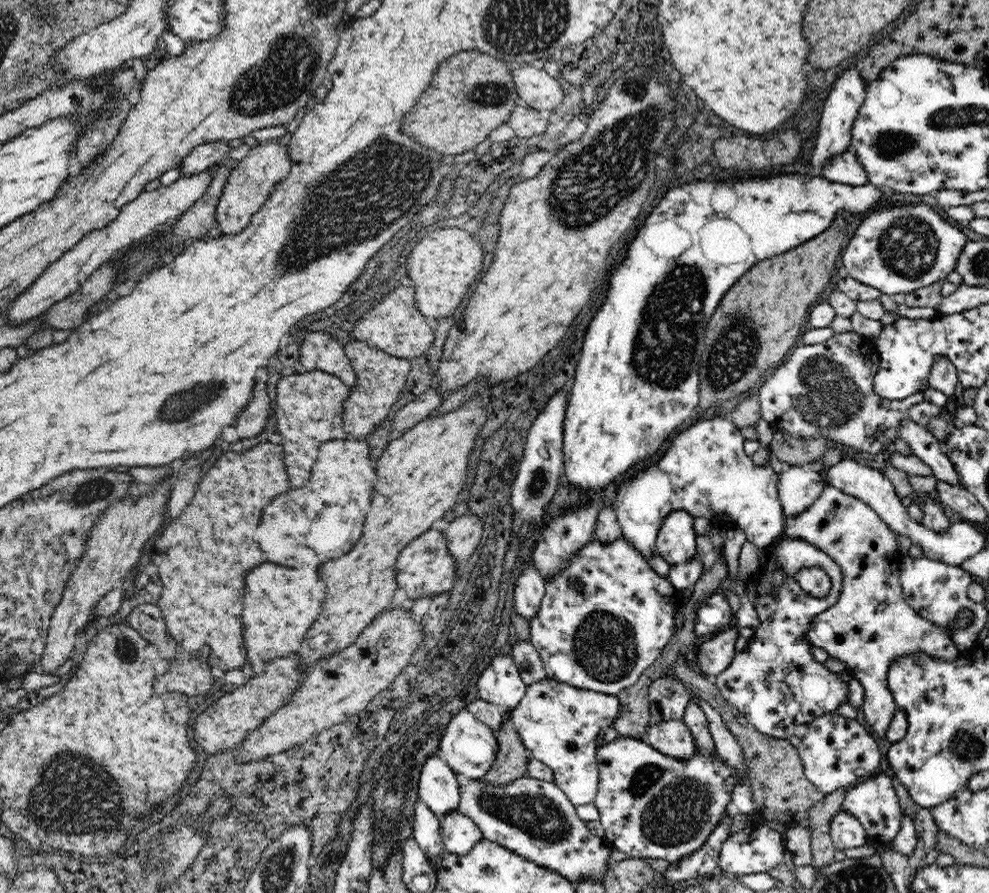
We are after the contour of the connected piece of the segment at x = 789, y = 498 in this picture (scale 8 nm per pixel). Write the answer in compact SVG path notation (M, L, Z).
M786 466L778 476L778 497L784 507L784 518L807 509L825 486L818 468Z

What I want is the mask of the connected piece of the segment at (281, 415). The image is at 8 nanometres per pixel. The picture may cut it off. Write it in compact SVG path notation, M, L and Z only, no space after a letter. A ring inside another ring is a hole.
M309 370L307 373L295 372L282 377L275 389L274 416L277 432L282 437L281 444L284 447L286 462L284 465L288 466L292 484L302 488L310 478L310 470L319 454L320 444L349 438L342 427L342 404L350 394L350 387L342 379L323 370Z

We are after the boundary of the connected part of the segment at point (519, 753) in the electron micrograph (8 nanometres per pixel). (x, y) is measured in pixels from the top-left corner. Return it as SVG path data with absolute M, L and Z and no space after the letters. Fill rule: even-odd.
M505 710L504 724L500 730L495 731L499 744L497 757L489 771L481 778L482 781L496 786L506 786L518 777L525 776L525 770L530 760L523 740L511 725L510 711L512 710Z

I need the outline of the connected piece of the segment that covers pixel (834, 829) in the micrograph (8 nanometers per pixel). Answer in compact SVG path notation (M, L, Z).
M844 809L836 813L827 829L837 849L858 848L866 844L867 834L864 826Z

